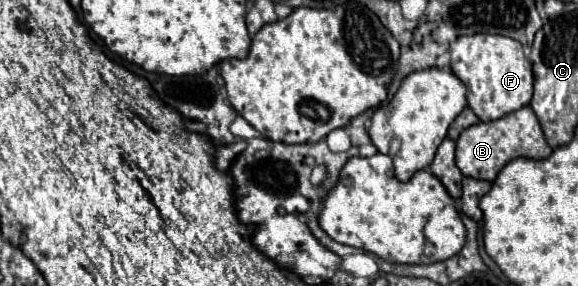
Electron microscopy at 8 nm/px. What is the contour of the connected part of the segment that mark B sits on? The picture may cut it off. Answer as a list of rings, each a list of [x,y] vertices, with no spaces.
[[[529,105],[517,109],[497,121],[477,123],[465,129],[457,139],[457,167],[465,177],[481,179],[481,181],[495,181],[501,167],[517,157],[527,159],[547,159],[551,149],[543,137],[541,125]]]

